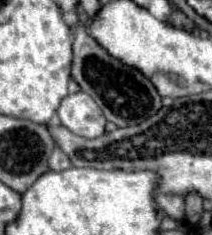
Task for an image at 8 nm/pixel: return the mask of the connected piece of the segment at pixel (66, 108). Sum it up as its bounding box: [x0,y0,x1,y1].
[58,92,106,138]

